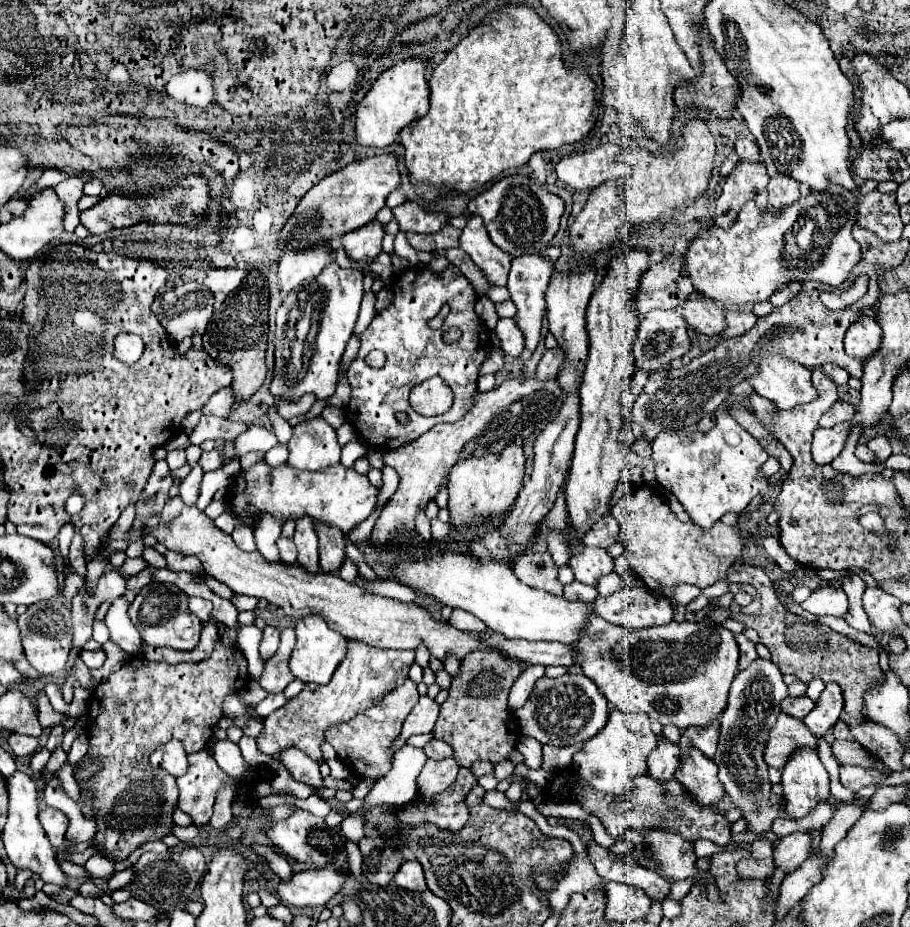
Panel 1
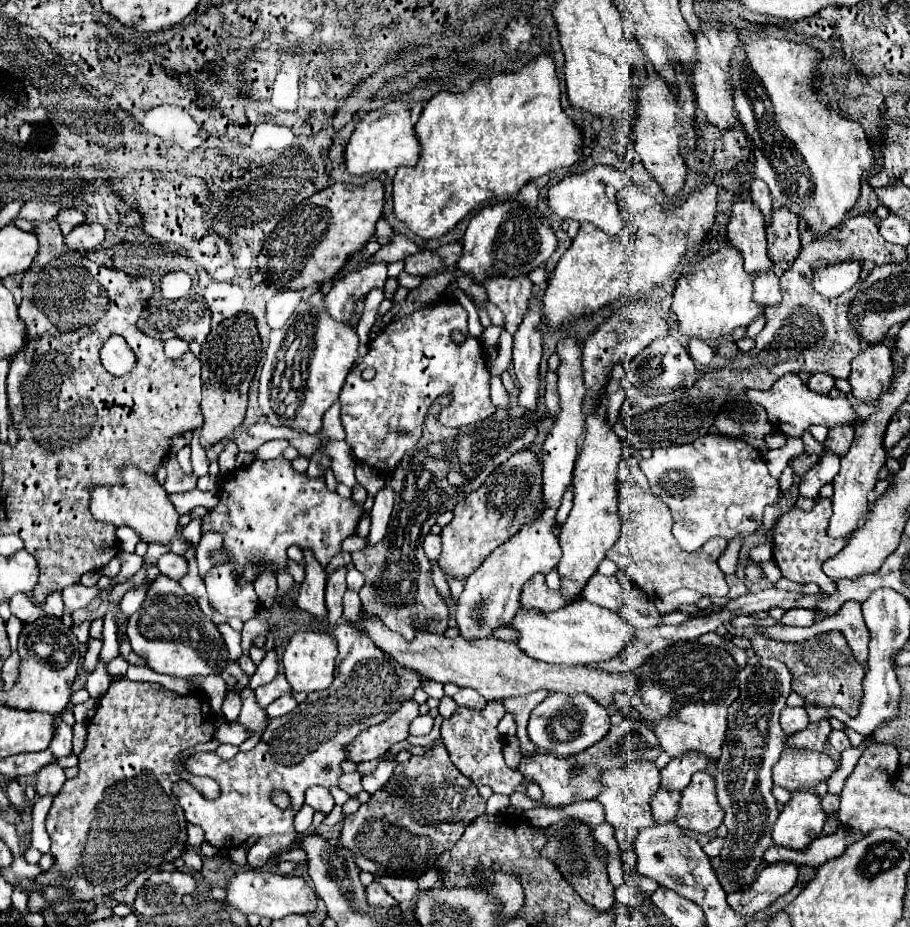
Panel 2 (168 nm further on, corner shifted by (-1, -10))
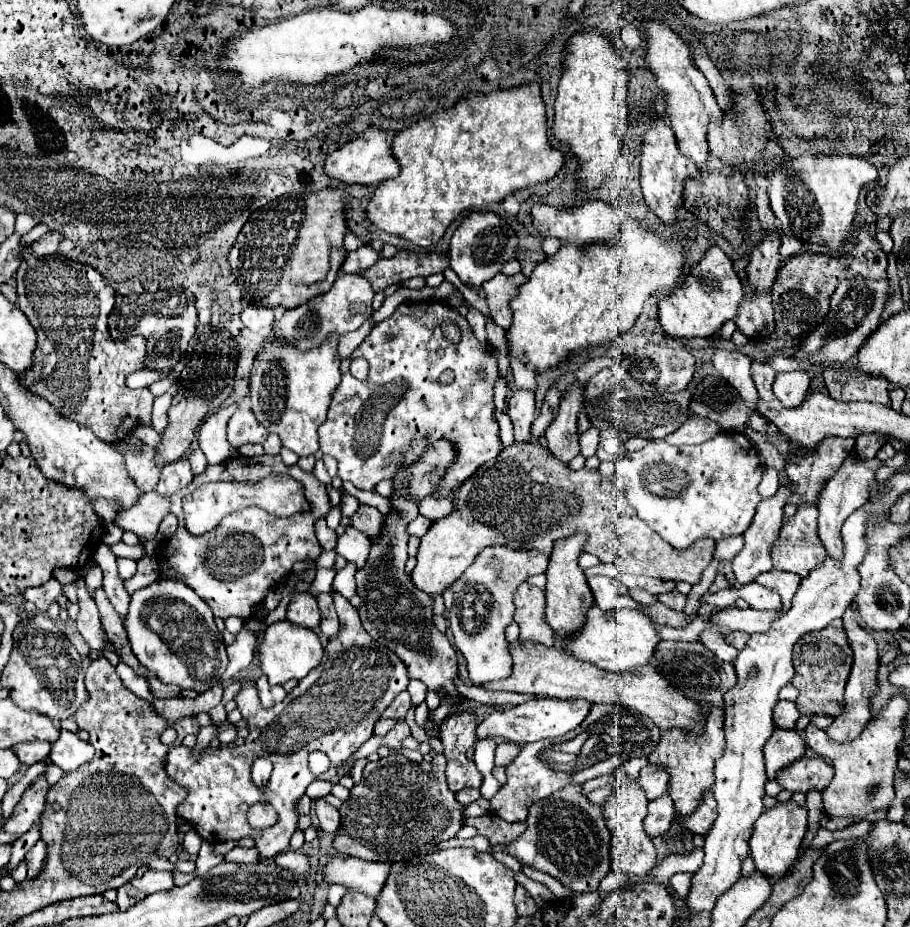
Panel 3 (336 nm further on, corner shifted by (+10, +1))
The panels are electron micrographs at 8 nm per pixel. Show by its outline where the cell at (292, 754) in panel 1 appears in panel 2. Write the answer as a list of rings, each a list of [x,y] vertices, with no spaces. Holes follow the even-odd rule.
[[[311,786],[305,794],[305,804],[309,804],[315,812],[323,812],[325,816],[333,810],[335,802],[329,794],[327,788],[321,788],[321,786]]]

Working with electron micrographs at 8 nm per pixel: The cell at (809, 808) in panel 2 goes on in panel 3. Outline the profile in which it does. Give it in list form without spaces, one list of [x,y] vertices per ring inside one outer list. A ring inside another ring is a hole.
[[[794,801],[778,803],[772,809],[766,809],[754,823],[754,833],[750,839],[750,851],[754,865],[760,873],[768,877],[780,877],[790,871],[794,861],[798,859],[798,851],[802,847],[802,839],[808,829],[808,811],[806,807],[796,805]]]

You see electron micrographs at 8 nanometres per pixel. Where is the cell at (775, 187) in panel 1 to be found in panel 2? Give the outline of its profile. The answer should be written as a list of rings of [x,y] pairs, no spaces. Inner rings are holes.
[[[779,208],[779,210],[775,210],[773,212],[773,216],[771,216],[771,224],[767,226],[767,256],[771,258],[771,262],[775,264],[775,268],[777,270],[789,270],[791,266],[793,266],[793,262],[795,262],[795,258],[799,256],[799,248],[801,248],[801,244],[799,244],[799,230],[797,230],[797,216],[795,214],[791,214],[789,210],[785,210],[785,208]]]

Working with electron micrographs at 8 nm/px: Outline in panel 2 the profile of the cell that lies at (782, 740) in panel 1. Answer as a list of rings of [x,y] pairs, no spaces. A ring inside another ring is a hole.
[[[785,746],[781,760],[773,768],[773,782],[789,792],[811,790],[831,778],[837,764],[825,752],[789,750]]]

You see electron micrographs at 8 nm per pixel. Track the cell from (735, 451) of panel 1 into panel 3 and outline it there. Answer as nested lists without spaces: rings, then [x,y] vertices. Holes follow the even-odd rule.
[[[722,433],[706,443],[684,447],[652,439],[644,449],[626,453],[616,469],[628,481],[628,503],[676,549],[684,549],[700,537],[742,535],[762,499],[756,489],[762,479],[762,463],[756,447],[740,433]]]

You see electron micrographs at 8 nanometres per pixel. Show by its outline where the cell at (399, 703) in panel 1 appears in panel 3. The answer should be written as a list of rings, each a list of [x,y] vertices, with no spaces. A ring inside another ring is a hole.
[[[402,691],[402,693],[386,707],[386,711],[384,711],[380,717],[382,717],[382,719],[388,719],[388,717],[404,719],[408,707],[410,707],[410,693],[408,693],[408,691]]]

